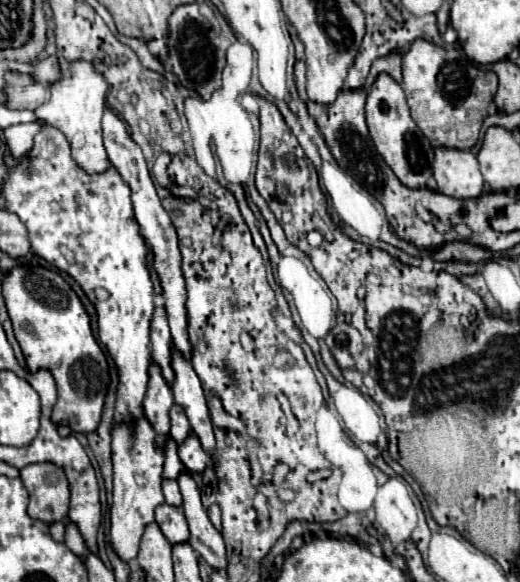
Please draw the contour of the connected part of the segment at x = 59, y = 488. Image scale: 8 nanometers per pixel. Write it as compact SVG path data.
M29 464L21 468L21 480L29 492L29 516L41 522L61 522L69 510L69 484L65 474L49 464Z

